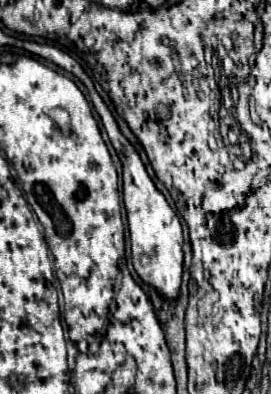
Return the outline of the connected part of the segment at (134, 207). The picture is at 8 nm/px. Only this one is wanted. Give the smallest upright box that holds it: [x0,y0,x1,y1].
[36,44,182,300]

